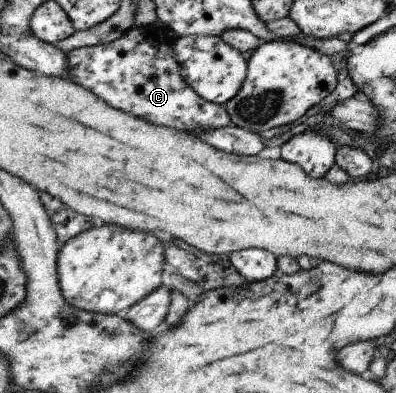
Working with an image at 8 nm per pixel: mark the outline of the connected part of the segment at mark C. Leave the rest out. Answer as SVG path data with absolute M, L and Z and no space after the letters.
M156 24L134 25L110 43L69 51L69 79L95 93L110 107L157 126L181 132L207 132L232 125L225 104L202 99L183 80L172 42L170 32Z

